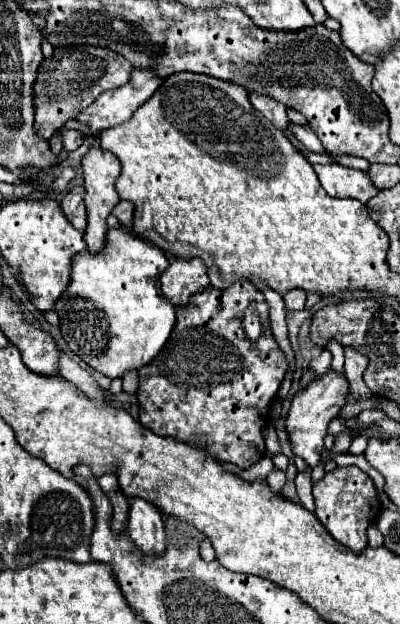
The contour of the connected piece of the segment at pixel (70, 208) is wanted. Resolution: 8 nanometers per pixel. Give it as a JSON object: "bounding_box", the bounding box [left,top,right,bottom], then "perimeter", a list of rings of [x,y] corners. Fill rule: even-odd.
{"bounding_box":[61,187,87,231],"perimeter":[[[73,187],[61,201],[61,209],[63,209],[63,215],[67,217],[67,221],[79,229],[79,231],[85,231],[87,227],[87,213],[85,213],[85,203],[83,203],[83,195],[85,195],[85,189],[83,187]]]}

